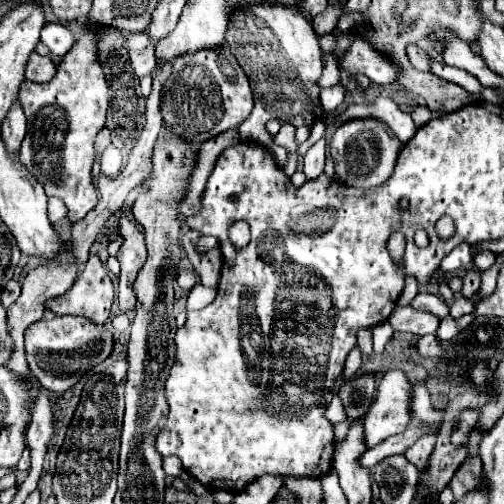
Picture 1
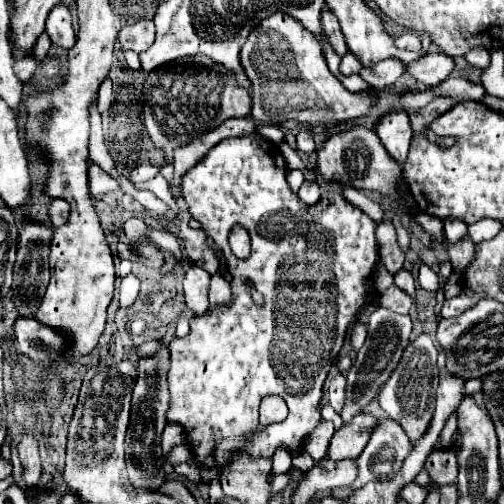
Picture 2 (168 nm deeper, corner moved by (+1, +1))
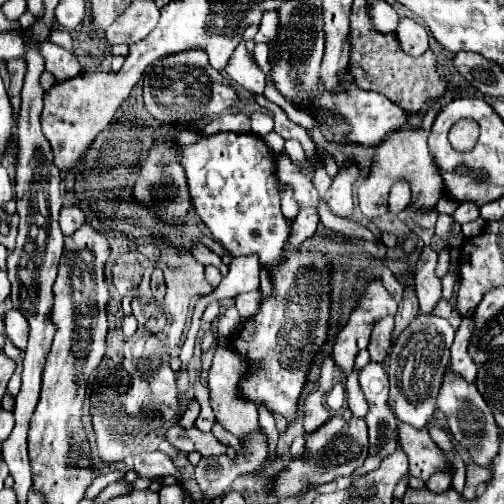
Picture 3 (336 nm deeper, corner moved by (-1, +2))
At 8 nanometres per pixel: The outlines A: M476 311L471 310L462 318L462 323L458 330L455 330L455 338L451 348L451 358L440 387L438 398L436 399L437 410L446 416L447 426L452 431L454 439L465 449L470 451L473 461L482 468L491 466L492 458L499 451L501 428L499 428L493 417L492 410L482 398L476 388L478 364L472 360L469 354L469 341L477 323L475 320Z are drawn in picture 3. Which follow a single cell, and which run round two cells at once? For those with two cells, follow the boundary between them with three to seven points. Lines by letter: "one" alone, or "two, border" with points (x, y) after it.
A: two, border (449, 365), (467, 381), (474, 383)

